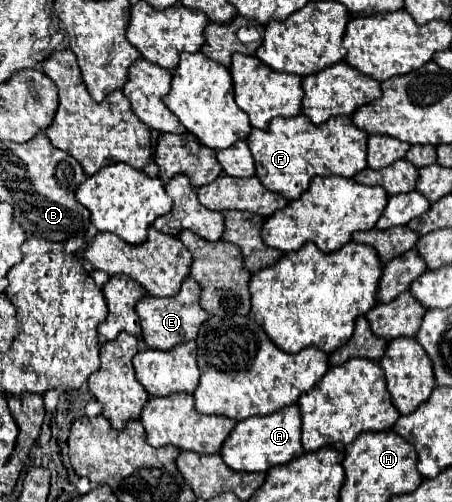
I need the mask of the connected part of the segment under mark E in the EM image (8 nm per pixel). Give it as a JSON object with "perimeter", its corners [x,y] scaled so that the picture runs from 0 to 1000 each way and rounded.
{"perimeter":[[[418,550],[405,562],[400,582],[392,590],[383,590],[383,594],[321,590],[316,598],[308,598],[299,618],[303,618],[303,629],[308,629],[308,645],[316,653],[321,685],[330,693],[347,693],[347,697],[378,697],[392,685],[431,677],[445,645],[462,633],[462,625],[440,606],[440,590],[445,590],[445,570]]]}

